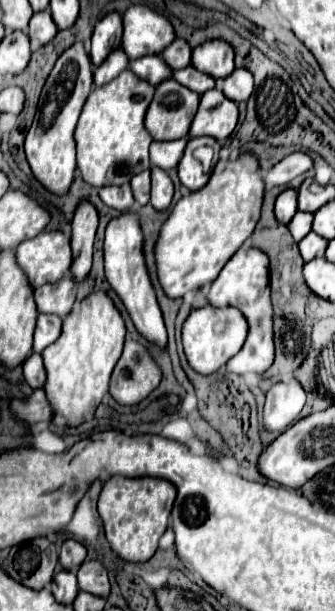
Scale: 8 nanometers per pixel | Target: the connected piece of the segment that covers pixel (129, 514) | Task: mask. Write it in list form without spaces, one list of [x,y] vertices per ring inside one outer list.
[[[120,475],[110,477],[98,499],[98,513],[104,525],[106,541],[110,549],[128,563],[146,563],[158,549],[158,539],[168,527],[168,517],[172,503],[176,499],[176,489],[172,483],[156,477],[126,479]]]

